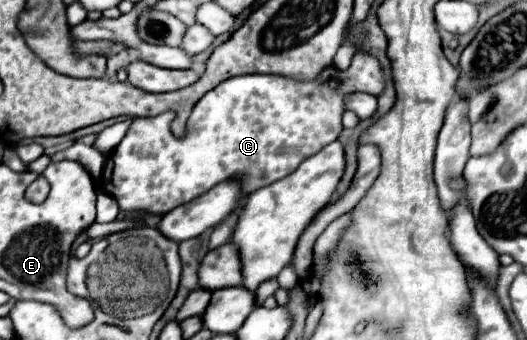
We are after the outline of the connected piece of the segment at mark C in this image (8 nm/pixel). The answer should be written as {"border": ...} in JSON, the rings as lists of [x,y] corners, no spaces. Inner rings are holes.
{"border":[[[356,52],[354,58],[352,58],[350,68],[344,70],[344,72],[338,72],[334,66],[328,66],[328,68],[326,68],[316,80],[312,80],[310,84],[294,82],[294,80],[290,80],[290,78],[274,76],[274,74],[244,74],[244,76],[238,76],[238,78],[228,78],[226,82],[218,84],[214,90],[206,92],[206,94],[198,100],[198,104],[194,106],[194,110],[192,110],[192,114],[190,114],[190,120],[188,120],[188,126],[186,126],[186,134],[184,134],[182,138],[176,138],[176,136],[172,134],[172,130],[170,130],[170,122],[172,122],[172,118],[174,118],[172,112],[160,114],[160,116],[156,116],[156,118],[132,118],[132,124],[130,124],[126,136],[122,138],[122,142],[120,142],[120,144],[108,154],[108,158],[106,158],[106,164],[104,164],[102,176],[100,176],[100,188],[102,188],[106,194],[114,196],[114,198],[118,200],[120,210],[124,210],[124,212],[146,210],[146,212],[166,214],[166,212],[170,212],[170,210],[174,210],[174,208],[178,208],[178,206],[182,206],[182,204],[194,200],[196,196],[200,196],[202,192],[210,190],[210,188],[212,188],[214,184],[218,184],[218,182],[224,182],[224,180],[228,180],[228,178],[240,178],[240,180],[242,180],[242,190],[244,190],[244,198],[242,198],[242,204],[244,204],[244,202],[246,202],[246,196],[248,196],[250,192],[254,192],[254,190],[258,190],[258,188],[262,188],[262,186],[266,186],[266,184],[270,184],[270,182],[276,182],[276,180],[288,176],[290,172],[294,172],[294,170],[300,166],[302,160],[306,160],[308,156],[316,154],[316,152],[322,150],[326,144],[330,144],[330,142],[334,142],[334,140],[338,138],[338,134],[340,134],[340,130],[342,130],[342,112],[346,110],[346,108],[344,108],[344,96],[346,96],[346,94],[350,94],[350,92],[368,92],[368,94],[378,96],[382,90],[384,90],[384,74],[382,74],[382,70],[380,70],[380,64],[378,64],[378,60],[376,60],[374,56],[370,56],[370,54],[366,54],[366,52]]]}

